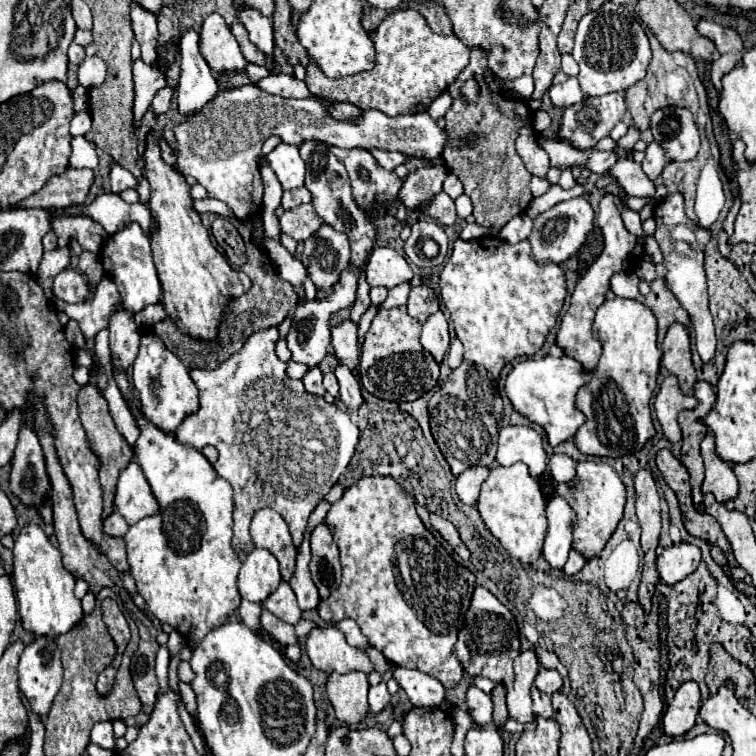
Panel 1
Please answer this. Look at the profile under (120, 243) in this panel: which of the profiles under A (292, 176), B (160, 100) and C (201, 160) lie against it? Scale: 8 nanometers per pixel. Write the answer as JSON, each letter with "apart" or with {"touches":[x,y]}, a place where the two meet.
{"A":"apart","B":"apart","C":"apart"}

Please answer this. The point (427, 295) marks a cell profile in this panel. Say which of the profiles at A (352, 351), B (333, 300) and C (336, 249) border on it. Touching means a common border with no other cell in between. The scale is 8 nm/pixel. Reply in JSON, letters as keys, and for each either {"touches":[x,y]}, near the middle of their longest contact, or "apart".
{"A":"apart","B":"apart","C":"apart"}

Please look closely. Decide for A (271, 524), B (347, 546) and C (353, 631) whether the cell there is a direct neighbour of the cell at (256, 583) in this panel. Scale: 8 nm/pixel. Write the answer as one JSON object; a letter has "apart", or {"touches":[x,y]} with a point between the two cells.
{"A":{"touches":[274,557]},"B":"apart","C":"apart"}

